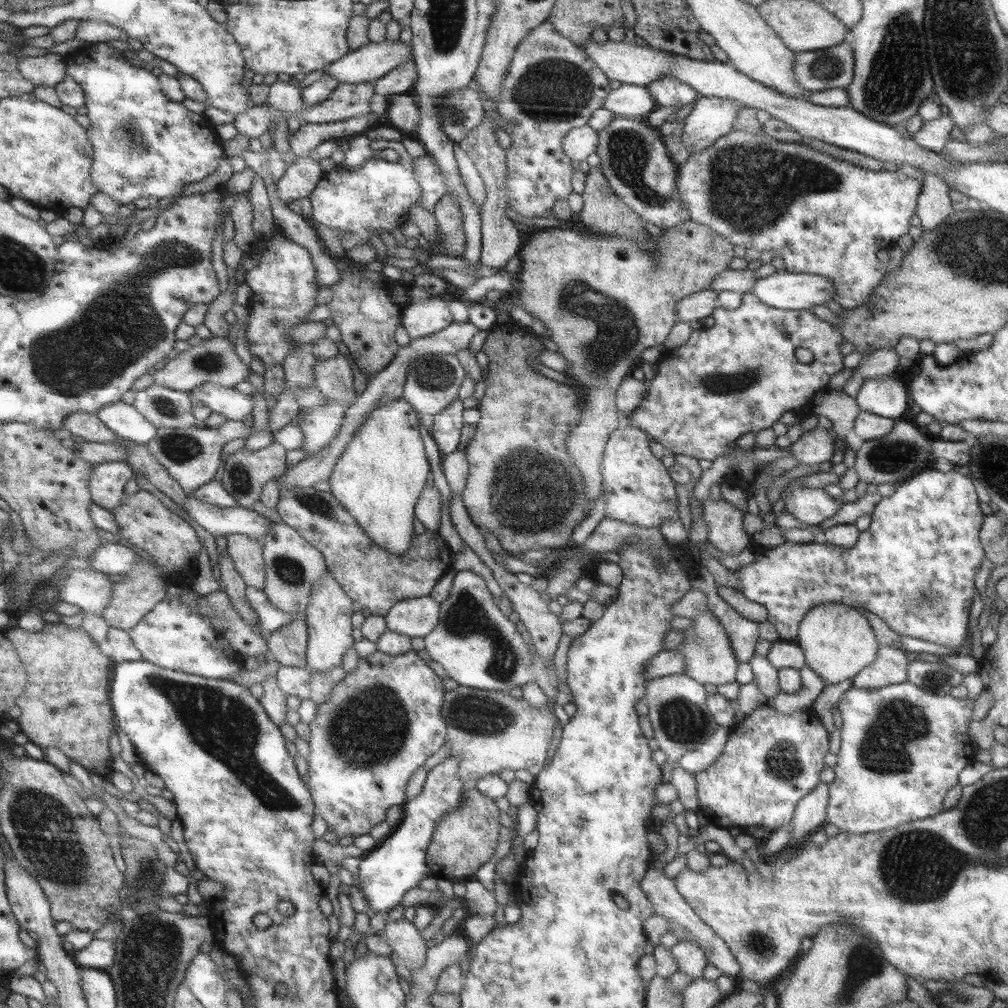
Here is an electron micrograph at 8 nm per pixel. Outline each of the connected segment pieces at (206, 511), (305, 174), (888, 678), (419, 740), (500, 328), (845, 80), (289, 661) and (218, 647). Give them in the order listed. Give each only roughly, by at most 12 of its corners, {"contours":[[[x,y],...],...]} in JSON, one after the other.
{"contours":[[[190,495],[181,508],[213,537],[261,541],[271,523],[253,509],[218,507]],[[344,138],[321,142],[296,159],[275,184],[288,205],[308,198],[323,173],[317,160],[330,158]],[[878,645],[875,661],[851,679],[873,690],[906,682],[903,650]],[[377,650],[308,724],[315,814],[354,837],[443,746],[445,689]],[[489,329],[462,501],[500,548],[566,550],[588,498],[577,389]],[[849,40],[794,53],[793,74],[809,92],[845,89]],[[303,615],[271,632],[265,642],[279,665],[306,665]],[[175,597],[126,632],[159,668],[227,681],[242,669],[223,635]]]}

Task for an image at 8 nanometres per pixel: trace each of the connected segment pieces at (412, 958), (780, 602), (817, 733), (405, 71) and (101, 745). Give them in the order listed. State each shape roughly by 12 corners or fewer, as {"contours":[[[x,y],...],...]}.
{"contours":[[[386,918],[382,936],[407,970],[425,962],[426,940],[411,921]],[[969,476],[895,484],[851,548],[735,570],[794,642],[817,605],[969,654],[984,517]],[[769,703],[694,773],[706,824],[788,826],[827,732]],[[414,59],[393,67],[372,83],[385,98],[410,93],[417,77]],[[14,625],[29,686],[17,723],[111,772],[113,662],[81,627]]]}

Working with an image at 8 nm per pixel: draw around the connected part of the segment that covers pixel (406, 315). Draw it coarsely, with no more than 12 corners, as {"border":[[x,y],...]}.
{"border":[[432,295],[401,310],[411,339],[453,322],[447,303]]}

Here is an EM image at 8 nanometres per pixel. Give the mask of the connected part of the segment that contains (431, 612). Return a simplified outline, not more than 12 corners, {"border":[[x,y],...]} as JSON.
{"border":[[429,596],[399,600],[384,615],[386,630],[424,638],[437,625]]}

